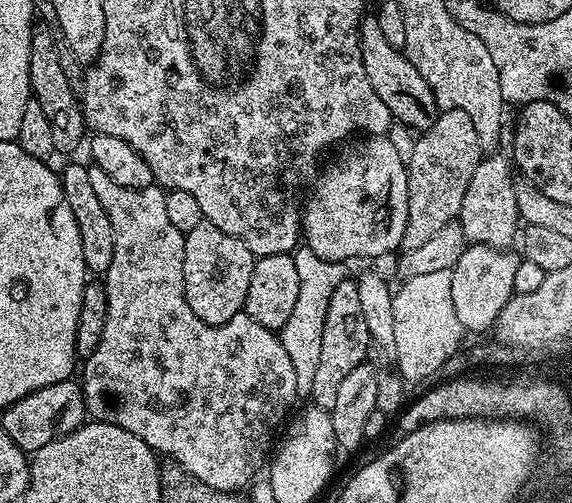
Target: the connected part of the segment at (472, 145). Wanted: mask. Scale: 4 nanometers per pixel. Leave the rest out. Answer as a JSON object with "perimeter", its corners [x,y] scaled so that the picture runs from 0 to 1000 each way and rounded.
{"perimeter":[[[774,217],[764,227],[755,252],[736,258],[729,266],[731,282],[724,288],[724,328],[712,334],[713,356],[713,443],[706,451],[701,493],[706,499],[736,491],[748,475],[757,475],[780,445],[799,433],[804,412],[811,404],[811,388],[818,382],[818,362],[841,324],[846,310],[846,290],[839,268],[832,268],[832,250],[818,221],[802,217]]]}

